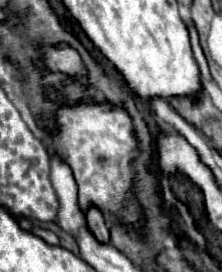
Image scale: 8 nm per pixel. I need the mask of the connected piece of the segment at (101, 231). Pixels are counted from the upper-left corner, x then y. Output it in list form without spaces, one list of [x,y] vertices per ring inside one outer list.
[[[89,206],[87,208],[87,224],[89,224],[89,230],[97,236],[97,240],[109,242],[109,228],[105,224],[103,212],[97,206]]]

